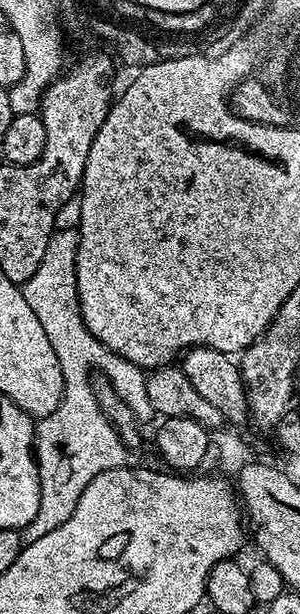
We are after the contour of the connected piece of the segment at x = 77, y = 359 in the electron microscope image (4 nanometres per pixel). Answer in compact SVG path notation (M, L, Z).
M77 228L56 230L48 238L48 247L44 249L44 258L40 258L40 266L36 266L36 274L21 285L24 302L32 306L32 314L36 314L40 326L44 326L44 334L48 334L48 342L52 342L52 350L56 350L64 378L62 401L52 414L41 417L36 424L34 459L38 462L40 478L40 510L36 510L36 518L32 518L28 526L20 529L27 541L40 538L48 534L48 530L56 530L56 526L68 522L72 510L76 510L76 502L80 502L80 494L84 494L84 486L88 486L96 474L127 463L128 449L100 406L90 372L101 374L139 421L145 422L155 415L148 398L147 373L108 350L84 326L76 286L77 250Z

